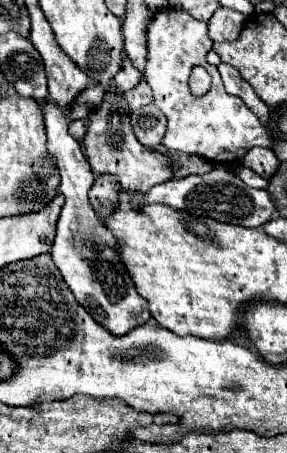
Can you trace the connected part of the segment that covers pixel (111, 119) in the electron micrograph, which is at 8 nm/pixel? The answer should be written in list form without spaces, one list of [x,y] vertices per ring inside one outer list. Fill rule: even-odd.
[[[106,87],[106,99],[102,99],[98,107],[94,107],[84,135],[84,153],[96,175],[110,173],[118,179],[118,185],[128,191],[146,193],[152,185],[172,179],[168,159],[138,143],[130,125],[128,103],[124,99],[124,93],[118,91],[118,87]]]

